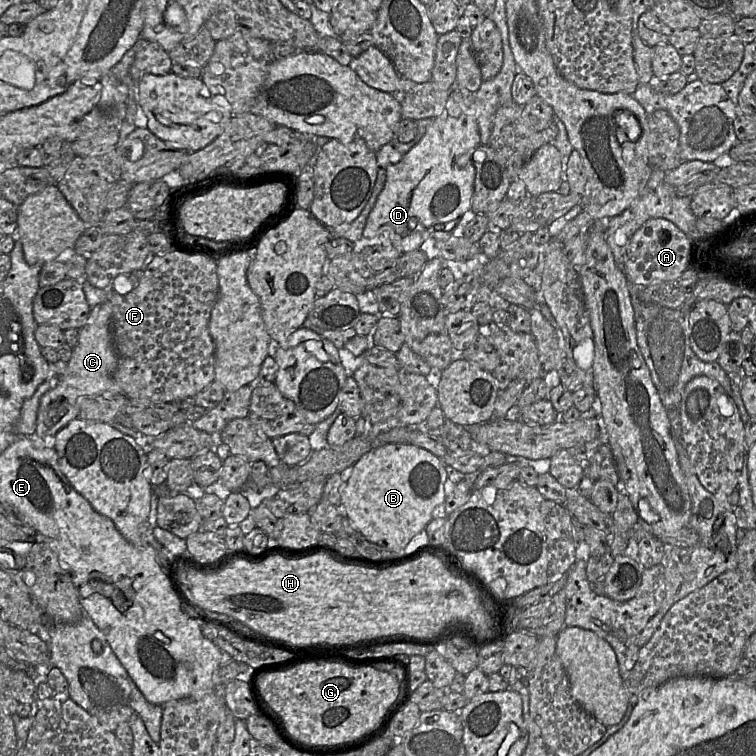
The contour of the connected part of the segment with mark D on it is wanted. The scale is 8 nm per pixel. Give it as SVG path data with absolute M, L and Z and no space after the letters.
M457 87L449 96L446 108L433 119L420 141L396 163L386 168L386 181L371 210L363 231L361 249L365 246L392 245L402 254L419 250L423 242L433 237L437 241L447 240L467 210L471 209L474 193L475 167L468 163L459 167L458 158L480 145L480 134L476 120L476 93Z

